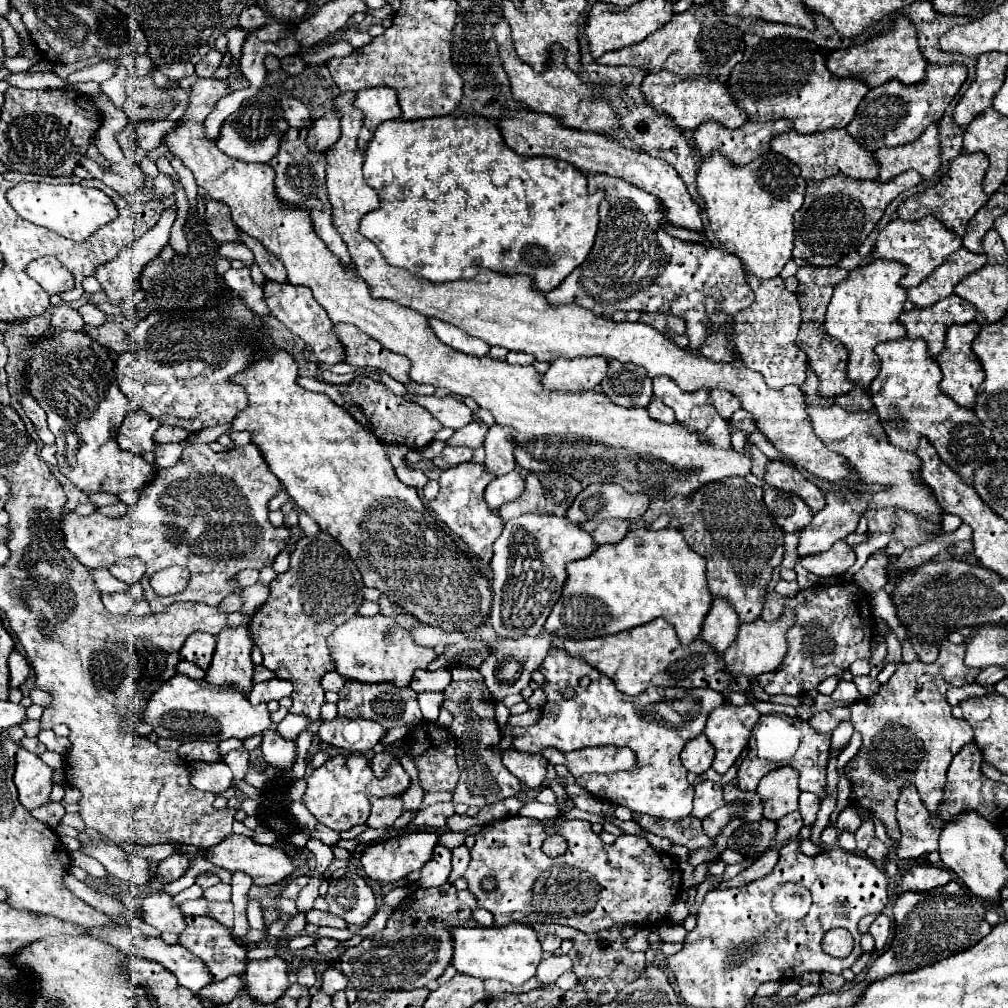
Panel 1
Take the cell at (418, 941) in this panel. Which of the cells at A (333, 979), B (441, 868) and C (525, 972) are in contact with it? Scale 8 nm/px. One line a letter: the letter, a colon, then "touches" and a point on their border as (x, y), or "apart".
A: touches (342, 974)
B: touches (432, 886)
C: touches (452, 939)

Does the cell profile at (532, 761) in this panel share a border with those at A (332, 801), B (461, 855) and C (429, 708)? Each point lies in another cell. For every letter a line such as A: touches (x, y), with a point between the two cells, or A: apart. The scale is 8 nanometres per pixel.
A: apart
B: apart
C: apart

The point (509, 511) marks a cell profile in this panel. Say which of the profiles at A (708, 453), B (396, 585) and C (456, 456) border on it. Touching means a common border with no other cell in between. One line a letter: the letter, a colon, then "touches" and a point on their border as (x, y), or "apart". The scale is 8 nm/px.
A: touches (556, 471)
B: apart
C: apart

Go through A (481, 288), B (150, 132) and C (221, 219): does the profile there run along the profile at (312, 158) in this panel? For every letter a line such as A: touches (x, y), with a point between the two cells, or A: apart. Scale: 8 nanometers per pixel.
A: touches (331, 213)
B: apart
C: apart

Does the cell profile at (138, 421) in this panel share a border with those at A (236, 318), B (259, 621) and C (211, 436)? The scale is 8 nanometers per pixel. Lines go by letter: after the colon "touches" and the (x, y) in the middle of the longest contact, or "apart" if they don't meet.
A: touches (149, 414)
B: apart
C: apart

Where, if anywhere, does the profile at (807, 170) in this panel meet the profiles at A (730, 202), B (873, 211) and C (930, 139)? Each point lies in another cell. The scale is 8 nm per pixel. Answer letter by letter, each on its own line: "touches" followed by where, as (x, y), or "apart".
A: touches (790, 162)
B: touches (841, 175)
C: touches (876, 164)

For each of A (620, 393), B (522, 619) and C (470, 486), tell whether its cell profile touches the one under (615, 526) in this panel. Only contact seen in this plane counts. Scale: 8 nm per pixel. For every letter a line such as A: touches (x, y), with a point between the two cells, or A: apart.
A: apart
B: touches (588, 533)
C: apart

